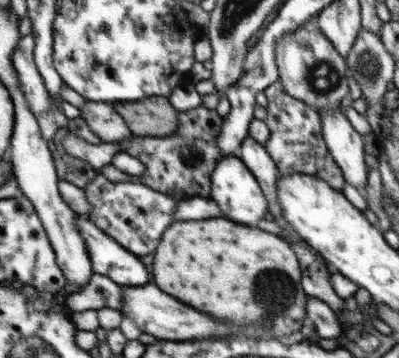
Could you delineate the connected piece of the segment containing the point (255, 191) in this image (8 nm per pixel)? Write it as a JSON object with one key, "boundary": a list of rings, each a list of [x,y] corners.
{"boundary":[[[227,155],[220,158],[216,169],[211,175],[211,200],[218,204],[224,216],[236,224],[256,227],[260,220],[264,220],[268,214],[268,204],[264,200],[262,189],[258,185],[256,178],[244,163],[234,155]]]}

